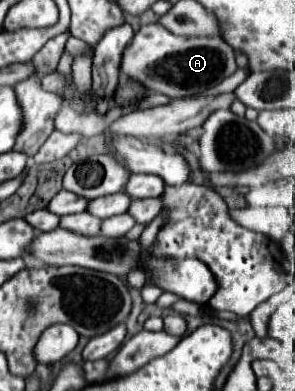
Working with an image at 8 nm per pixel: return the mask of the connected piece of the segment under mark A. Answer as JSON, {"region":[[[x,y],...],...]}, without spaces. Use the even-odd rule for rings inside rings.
{"region":[[[150,23],[140,27],[122,55],[120,71],[132,79],[144,83],[150,91],[164,93],[168,97],[188,97],[202,89],[218,85],[238,69],[234,49],[222,37],[180,37]]]}

